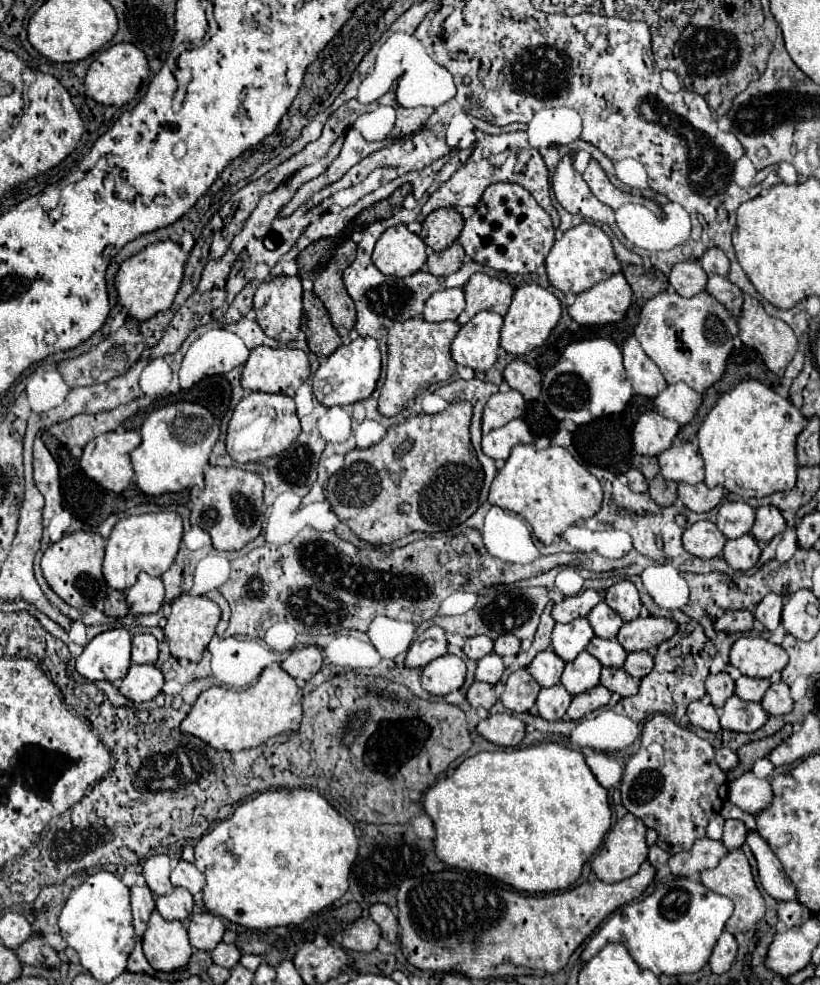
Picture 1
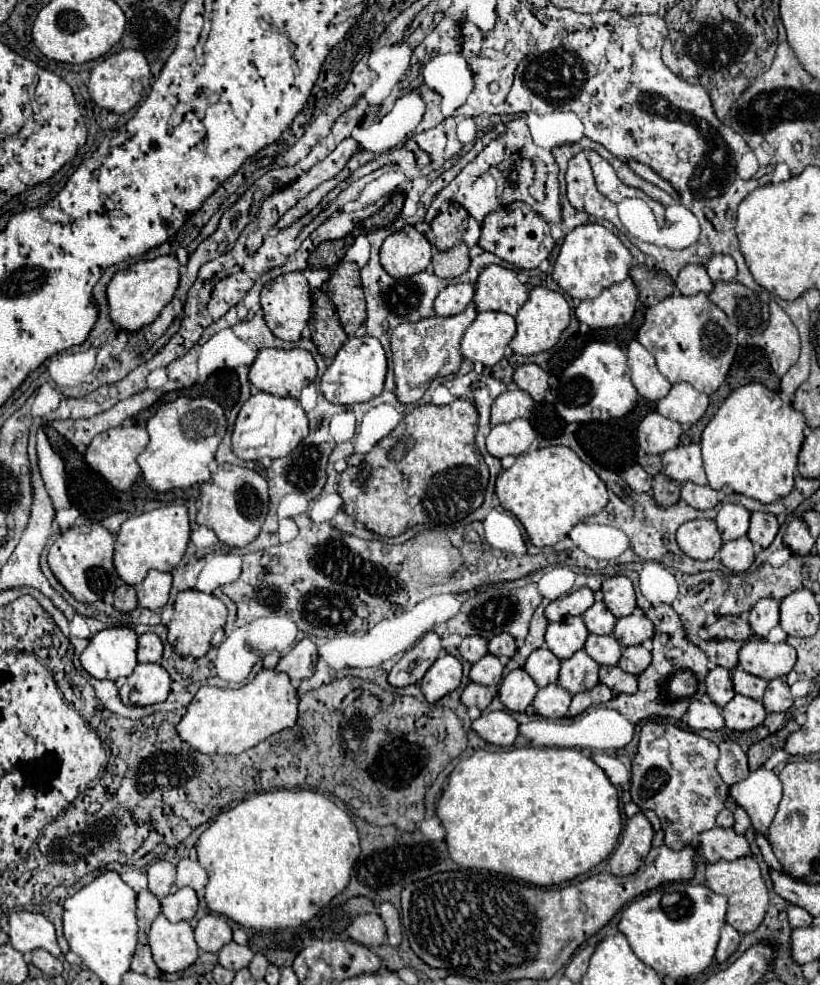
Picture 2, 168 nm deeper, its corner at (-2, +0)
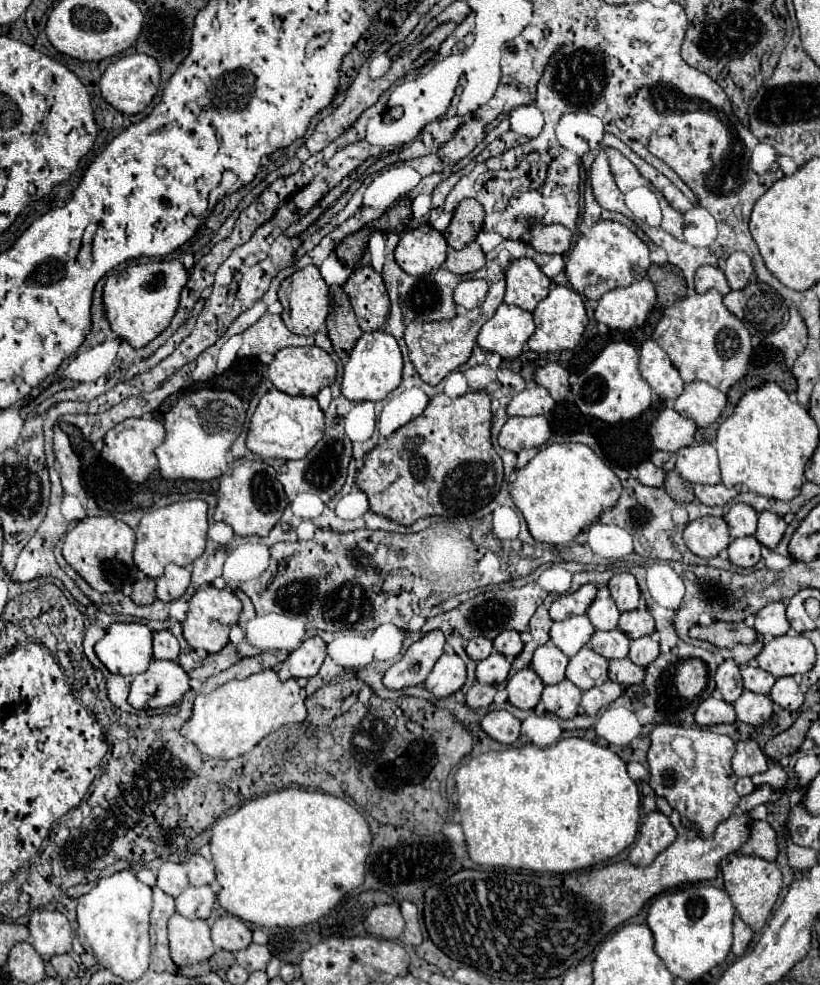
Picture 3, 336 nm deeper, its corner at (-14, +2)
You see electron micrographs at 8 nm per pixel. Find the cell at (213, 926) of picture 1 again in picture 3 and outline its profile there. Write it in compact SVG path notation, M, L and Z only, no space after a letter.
M223 915L213 923L211 939L215 947L235 953L251 945L251 929L239 917Z

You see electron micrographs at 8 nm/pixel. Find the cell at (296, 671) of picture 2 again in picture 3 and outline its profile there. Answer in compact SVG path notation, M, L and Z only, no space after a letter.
M321 637L305 639L283 663L279 669L279 679L287 681L289 677L313 677L319 673L325 659L325 641Z

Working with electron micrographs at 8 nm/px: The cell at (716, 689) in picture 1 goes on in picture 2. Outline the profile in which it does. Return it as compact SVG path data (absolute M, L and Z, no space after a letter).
M715 667L707 673L707 695L711 697L713 703L717 703L719 707L727 705L731 701L731 697L735 697L735 689L733 689L733 681L731 681L731 673L725 667Z

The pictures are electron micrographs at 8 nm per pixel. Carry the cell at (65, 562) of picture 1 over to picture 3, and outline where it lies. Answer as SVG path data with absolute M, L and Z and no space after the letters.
M87 517L79 521L63 541L65 561L99 593L123 591L137 579L137 567L133 563L135 533L123 521L113 517Z

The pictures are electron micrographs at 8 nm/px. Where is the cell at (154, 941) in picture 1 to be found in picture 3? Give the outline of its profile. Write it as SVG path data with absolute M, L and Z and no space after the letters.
M179 913L169 919L169 947L177 967L205 961L215 953L207 921L187 919Z

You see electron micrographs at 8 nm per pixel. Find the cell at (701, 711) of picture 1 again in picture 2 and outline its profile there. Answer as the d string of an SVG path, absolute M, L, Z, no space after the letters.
M691 701L689 709L687 709L687 725L693 731L701 731L701 729L723 729L723 717L721 717L721 709L715 703L703 703L703 701Z

